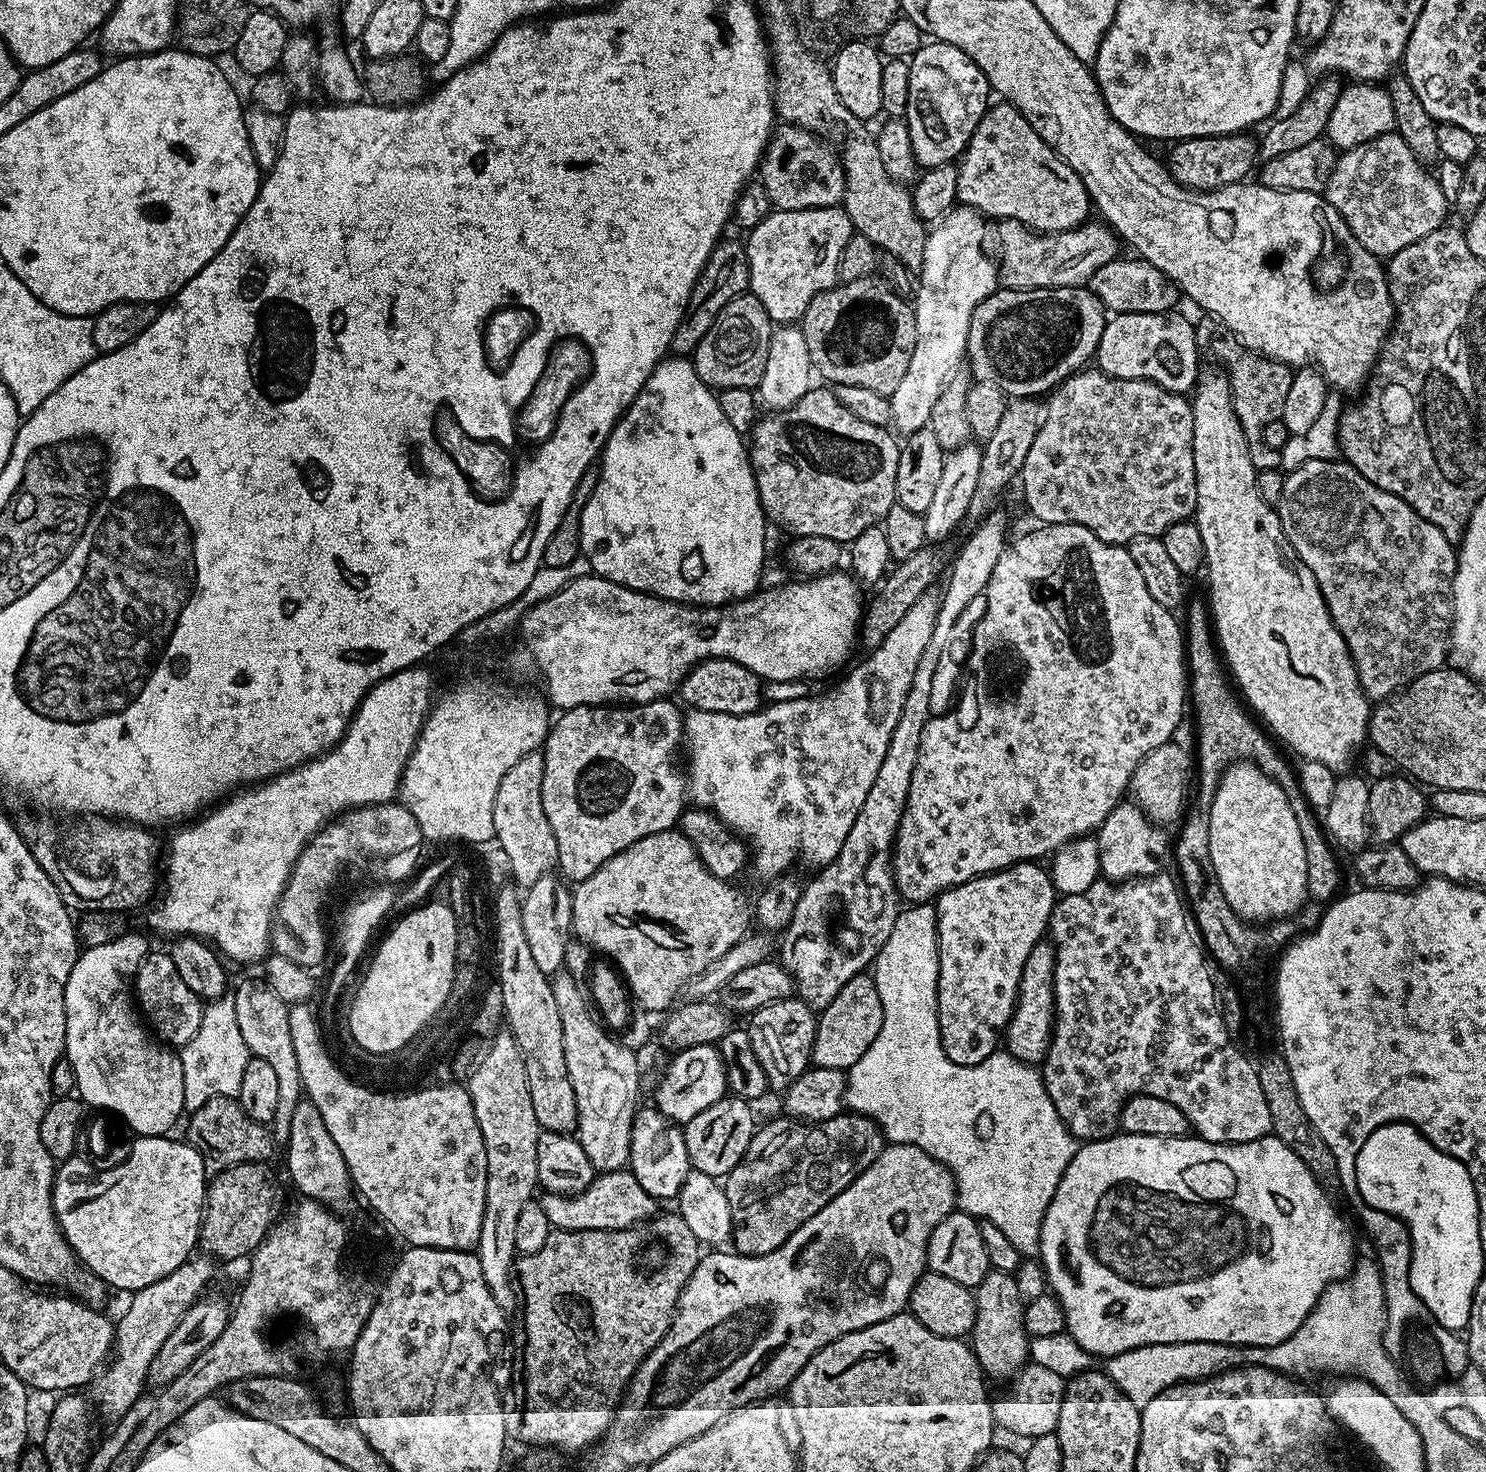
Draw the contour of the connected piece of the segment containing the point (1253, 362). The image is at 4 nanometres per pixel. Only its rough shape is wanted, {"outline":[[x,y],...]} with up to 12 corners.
{"outline":[[1204,318],[1197,345],[1226,369],[1252,465],[1280,468],[1263,430],[1284,415],[1293,369]]}

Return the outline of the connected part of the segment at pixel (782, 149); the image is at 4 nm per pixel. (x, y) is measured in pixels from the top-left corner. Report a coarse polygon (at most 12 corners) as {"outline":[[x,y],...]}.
{"outline":[[781,123],[760,157],[773,209],[835,208],[837,149]]}

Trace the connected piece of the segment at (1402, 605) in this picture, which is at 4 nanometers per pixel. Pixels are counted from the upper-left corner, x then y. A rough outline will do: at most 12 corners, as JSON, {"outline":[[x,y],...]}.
{"outline":[[1339,459],[1278,511],[1365,694],[1445,667],[1457,549]]}

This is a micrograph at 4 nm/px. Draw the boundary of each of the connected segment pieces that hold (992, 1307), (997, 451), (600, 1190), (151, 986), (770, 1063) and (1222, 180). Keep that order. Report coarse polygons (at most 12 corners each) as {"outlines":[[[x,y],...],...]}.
{"outlines":[[[1011,1272],[974,1289],[970,1347],[989,1381],[1029,1363],[1025,1302]],[[1011,401],[983,441],[967,519],[979,521],[1019,477],[1044,404]],[[631,1170],[539,1197],[556,1230],[622,1230],[658,1202]],[[149,951],[134,999],[149,1029],[183,1046],[204,1004],[167,951]],[[767,1004],[746,1027],[769,1089],[810,1067],[817,1013]],[[1252,134],[1178,140],[1168,173],[1184,188],[1213,192],[1249,179]]]}

